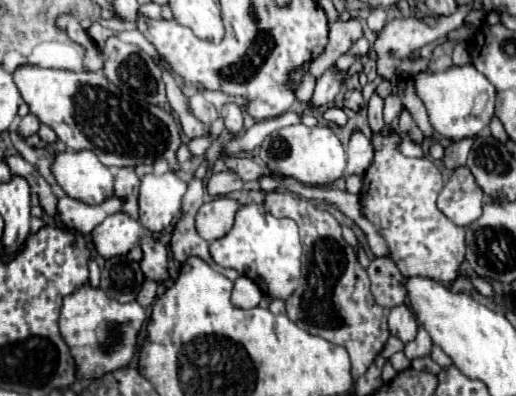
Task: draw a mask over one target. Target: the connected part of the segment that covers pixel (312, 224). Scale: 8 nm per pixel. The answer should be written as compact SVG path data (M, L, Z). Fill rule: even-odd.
M286 190L268 192L264 208L276 218L290 218L298 224L302 240L302 278L296 292L286 300L288 318L302 330L322 336L348 350L352 376L360 378L374 358L382 352L388 332L388 308L374 302L366 270L358 264L354 250L344 242L342 228L328 210L314 208L310 200Z

